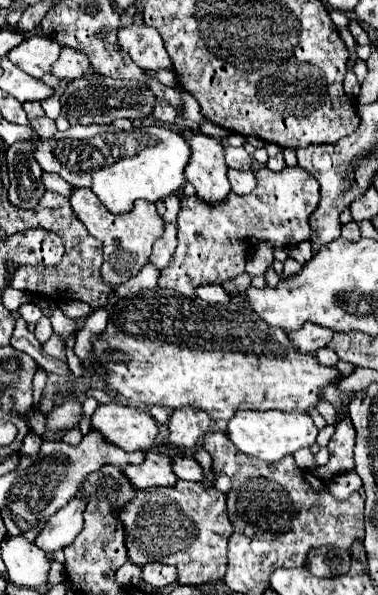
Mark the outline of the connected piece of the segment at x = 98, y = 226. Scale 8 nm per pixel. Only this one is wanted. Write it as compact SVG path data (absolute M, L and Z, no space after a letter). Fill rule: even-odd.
M71 188L71 196L69 196L69 204L77 216L77 220L81 220L85 224L85 228L103 242L103 280L111 282L111 286L119 286L123 282L127 282L127 278L135 276L145 264L147 258L151 254L151 246L155 242L155 238L159 238L159 234L163 234L163 220L155 210L153 202L143 202L139 200L131 212L127 214L111 214L109 210L103 210L103 204L99 202L99 198L95 198L95 194L91 194L91 190L87 188Z

